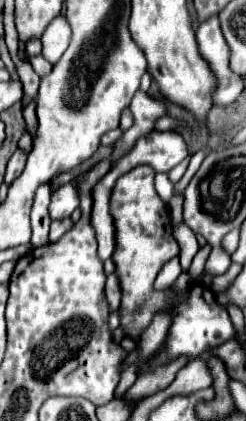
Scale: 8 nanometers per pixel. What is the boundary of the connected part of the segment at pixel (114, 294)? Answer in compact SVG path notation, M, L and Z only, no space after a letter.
M110 274L108 280L106 280L106 300L108 300L108 306L110 306L110 312L116 312L118 306L120 306L120 286L118 286L118 280L116 280L116 274Z

